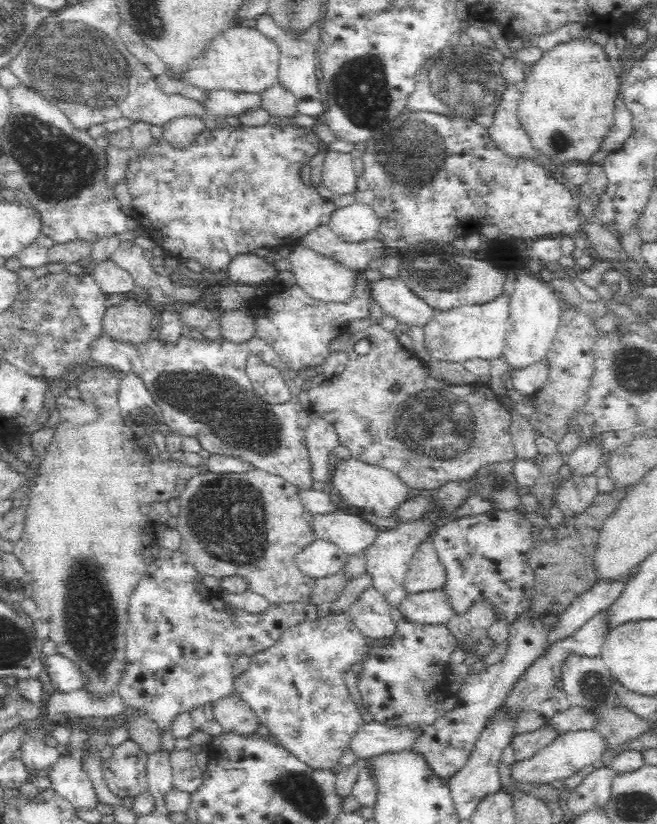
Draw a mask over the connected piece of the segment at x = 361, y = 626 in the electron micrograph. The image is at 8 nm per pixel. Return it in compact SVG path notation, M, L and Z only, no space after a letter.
M374 586L367 588L349 607L348 613L362 635L371 640L391 638L396 631L399 615Z

